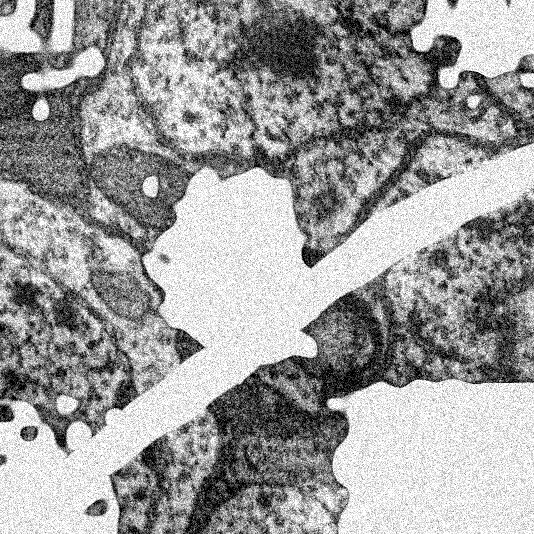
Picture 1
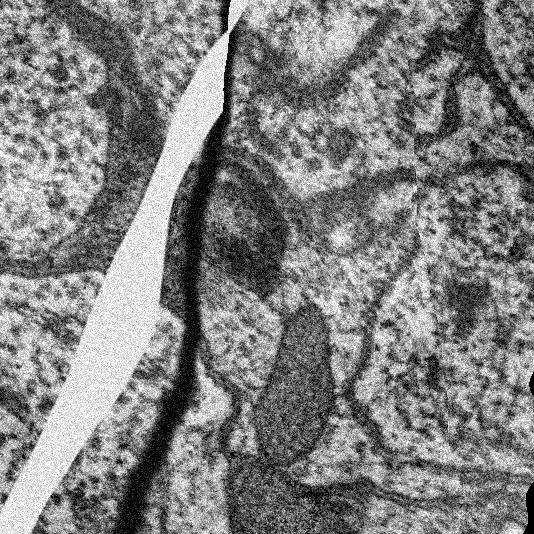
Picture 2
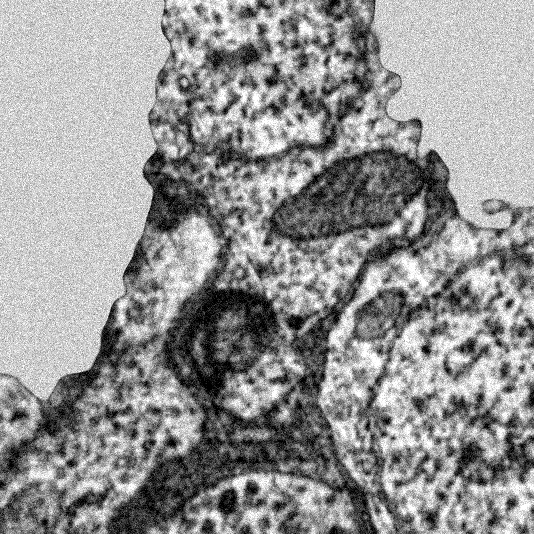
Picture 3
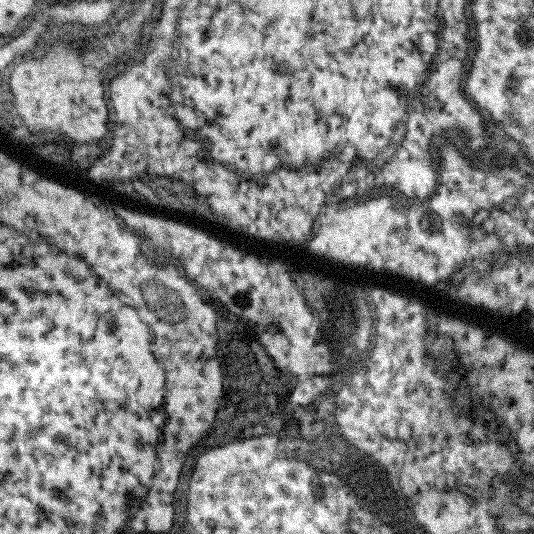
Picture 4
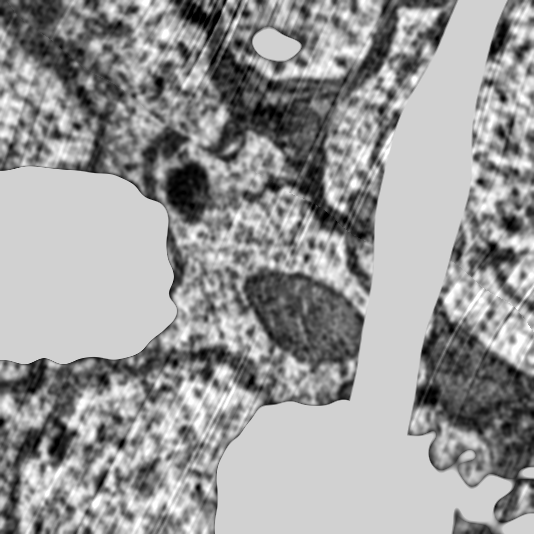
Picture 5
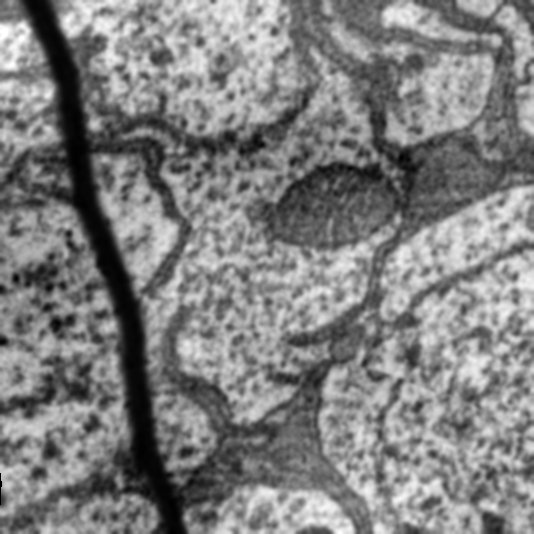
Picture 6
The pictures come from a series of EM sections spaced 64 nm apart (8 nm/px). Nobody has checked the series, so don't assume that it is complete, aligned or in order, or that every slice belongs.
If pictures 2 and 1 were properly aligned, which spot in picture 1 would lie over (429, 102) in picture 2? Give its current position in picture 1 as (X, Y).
(460, 152)

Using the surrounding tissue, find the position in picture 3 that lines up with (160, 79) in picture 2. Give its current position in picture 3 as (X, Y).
(133, 452)

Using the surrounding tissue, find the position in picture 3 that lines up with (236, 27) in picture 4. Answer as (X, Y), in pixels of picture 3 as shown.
(287, 16)

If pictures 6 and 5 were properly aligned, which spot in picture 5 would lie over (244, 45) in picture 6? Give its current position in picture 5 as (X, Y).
(204, 466)

